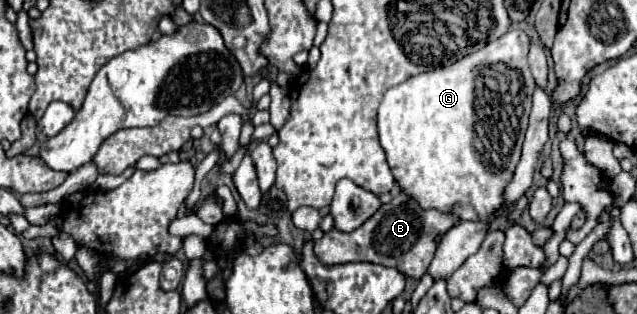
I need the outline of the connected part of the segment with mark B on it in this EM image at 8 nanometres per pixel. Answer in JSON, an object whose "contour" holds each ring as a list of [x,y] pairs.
{"contour":[[[397,192],[397,196],[389,204],[383,204],[357,230],[345,234],[333,228],[327,234],[323,234],[323,238],[315,242],[315,254],[323,264],[329,266],[345,264],[345,262],[373,262],[373,264],[397,268],[401,270],[401,274],[405,274],[405,278],[419,280],[429,268],[429,262],[433,260],[435,254],[433,238],[441,232],[445,234],[455,222],[457,218],[453,214],[443,214],[439,210],[423,212],[413,198],[409,198],[403,192]]]}

